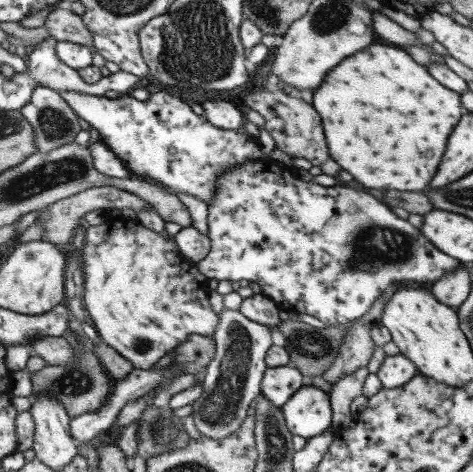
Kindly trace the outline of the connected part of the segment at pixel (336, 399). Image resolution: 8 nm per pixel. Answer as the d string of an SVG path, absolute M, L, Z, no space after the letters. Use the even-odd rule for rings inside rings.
M367 367L357 368L352 374L341 376L332 383L329 392L333 427L345 427L352 418L351 402L362 395L362 386L369 372Z

